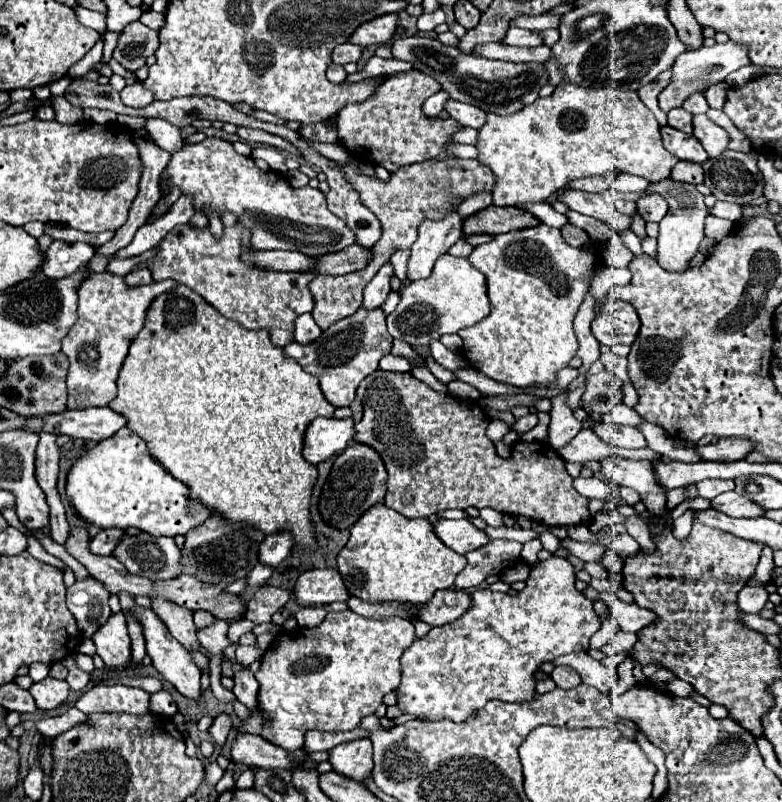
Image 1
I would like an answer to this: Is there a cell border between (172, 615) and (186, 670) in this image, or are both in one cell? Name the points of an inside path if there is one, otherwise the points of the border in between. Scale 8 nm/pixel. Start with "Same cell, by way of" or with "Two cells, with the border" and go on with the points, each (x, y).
Two cells, with the border (151, 608), (157, 615), (157, 618), (165, 624), (171, 636), (187, 647), (195, 664), (202, 669)

